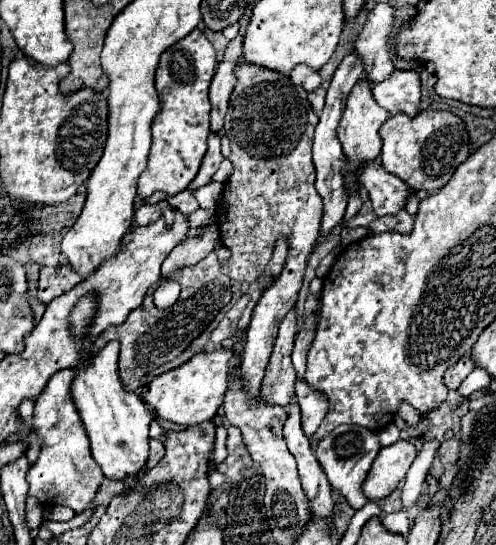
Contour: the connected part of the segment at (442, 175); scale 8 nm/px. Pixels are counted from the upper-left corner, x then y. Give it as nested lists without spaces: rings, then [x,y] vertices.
[[[425,110],[415,118],[409,118],[407,114],[395,114],[383,124],[381,140],[383,168],[399,176],[411,190],[421,190],[425,186],[427,192],[437,192],[451,180],[455,168],[469,156],[467,126],[453,112]]]

